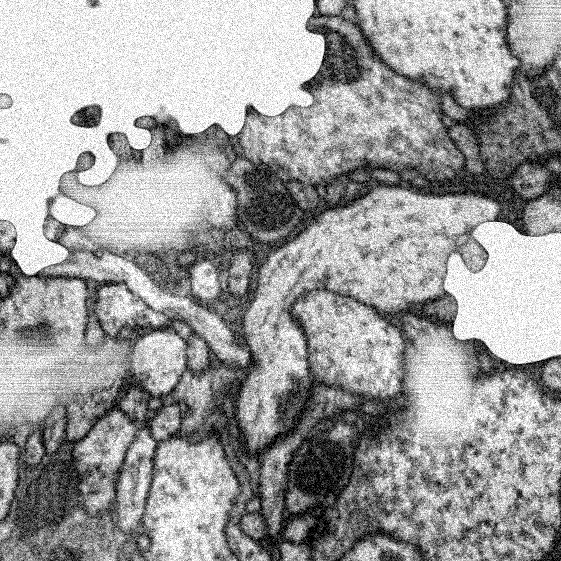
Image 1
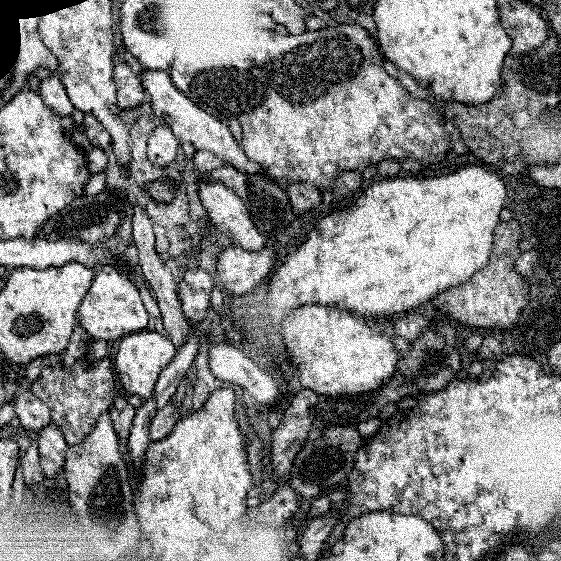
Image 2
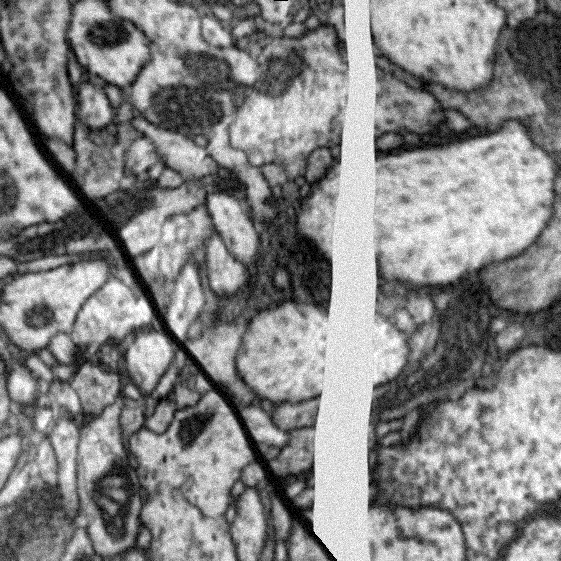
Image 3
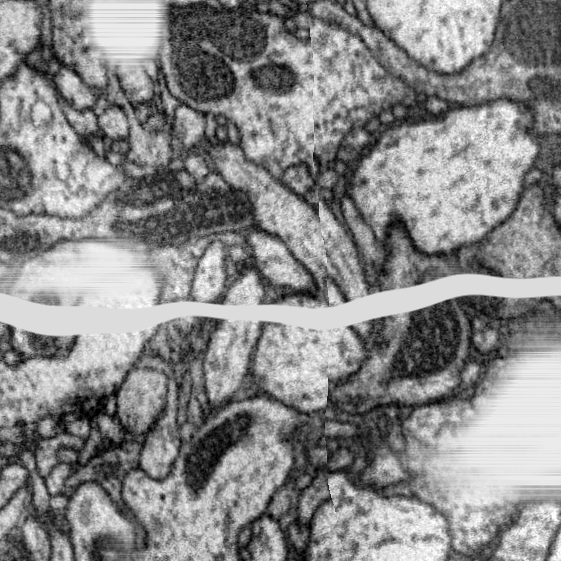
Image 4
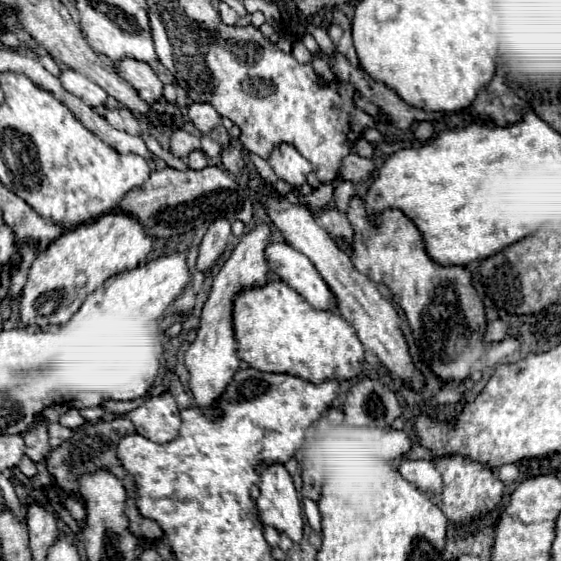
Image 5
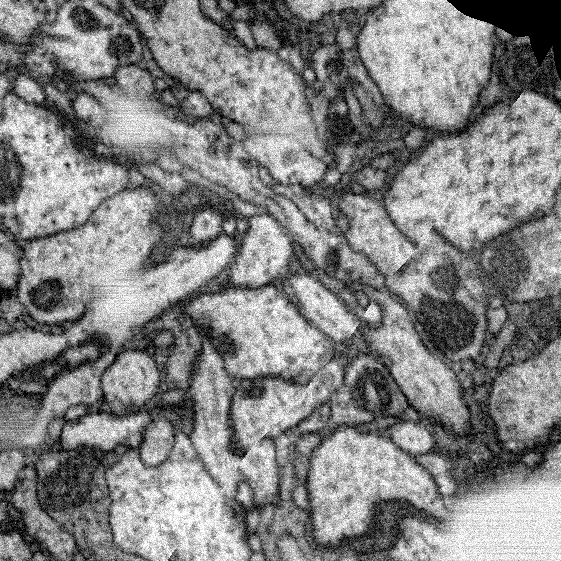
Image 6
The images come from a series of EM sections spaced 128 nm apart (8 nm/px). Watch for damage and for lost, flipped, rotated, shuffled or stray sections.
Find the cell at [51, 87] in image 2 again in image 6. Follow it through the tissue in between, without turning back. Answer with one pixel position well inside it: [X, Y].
[87, 109]

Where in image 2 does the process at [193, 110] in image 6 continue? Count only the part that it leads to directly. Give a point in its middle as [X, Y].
[163, 144]

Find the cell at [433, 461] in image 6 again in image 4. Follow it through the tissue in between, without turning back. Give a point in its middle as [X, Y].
[385, 470]

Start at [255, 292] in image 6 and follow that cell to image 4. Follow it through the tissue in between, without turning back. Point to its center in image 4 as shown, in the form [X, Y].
[303, 360]

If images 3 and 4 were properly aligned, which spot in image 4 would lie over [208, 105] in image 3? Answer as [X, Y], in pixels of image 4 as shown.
[234, 79]

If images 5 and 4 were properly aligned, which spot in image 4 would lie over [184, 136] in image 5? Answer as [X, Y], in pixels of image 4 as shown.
[176, 136]

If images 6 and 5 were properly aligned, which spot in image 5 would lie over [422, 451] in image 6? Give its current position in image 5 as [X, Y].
[420, 459]

